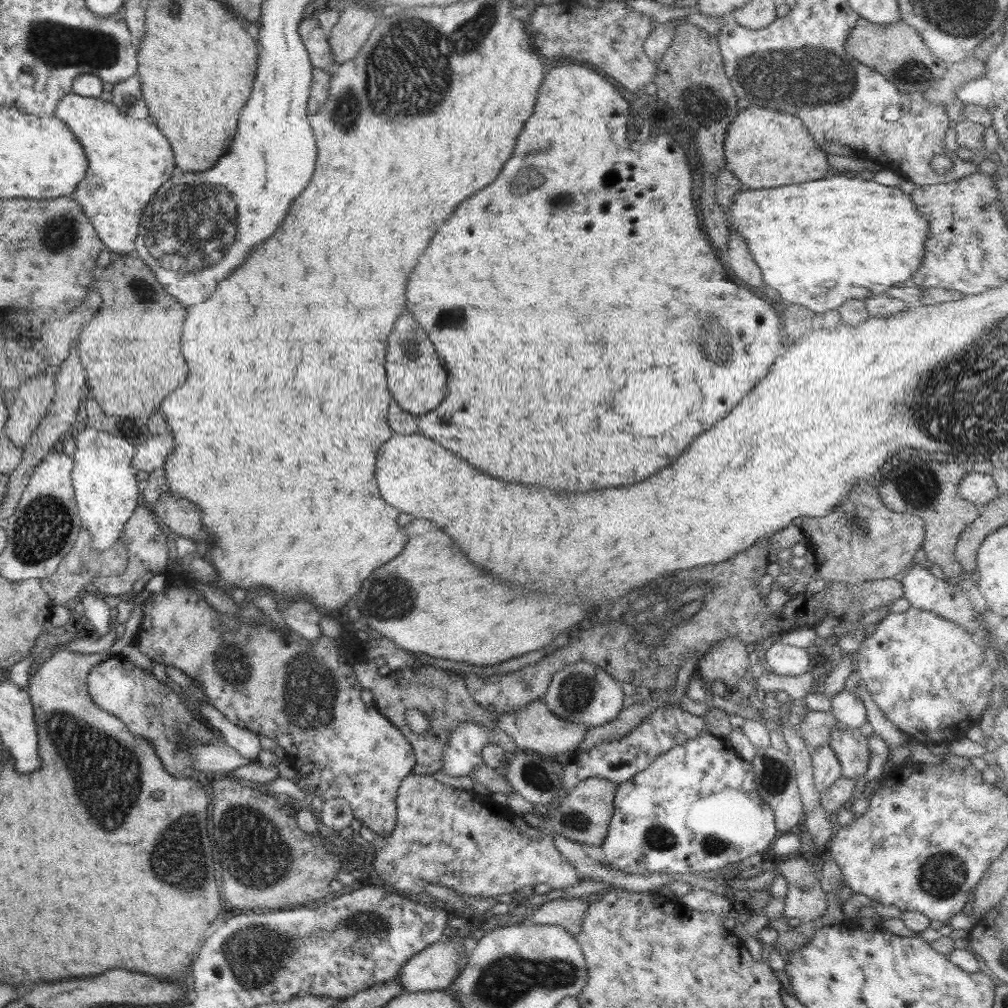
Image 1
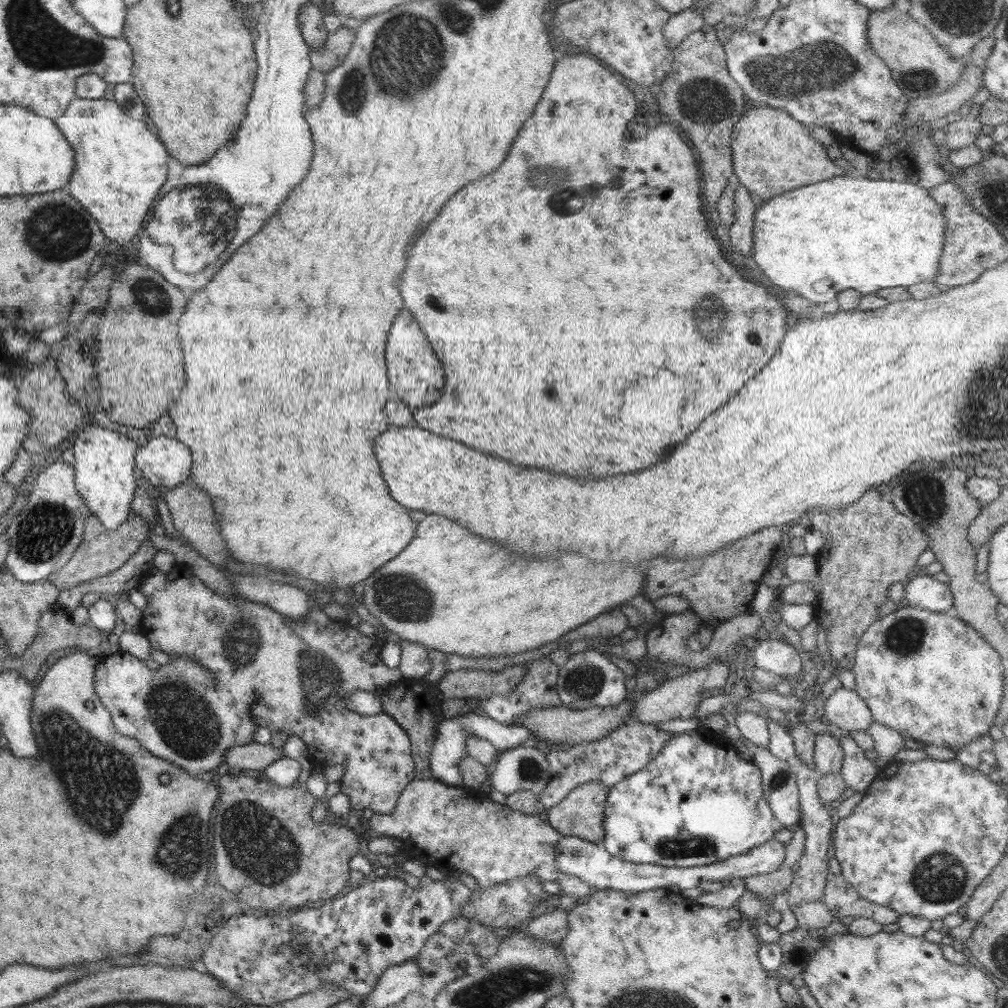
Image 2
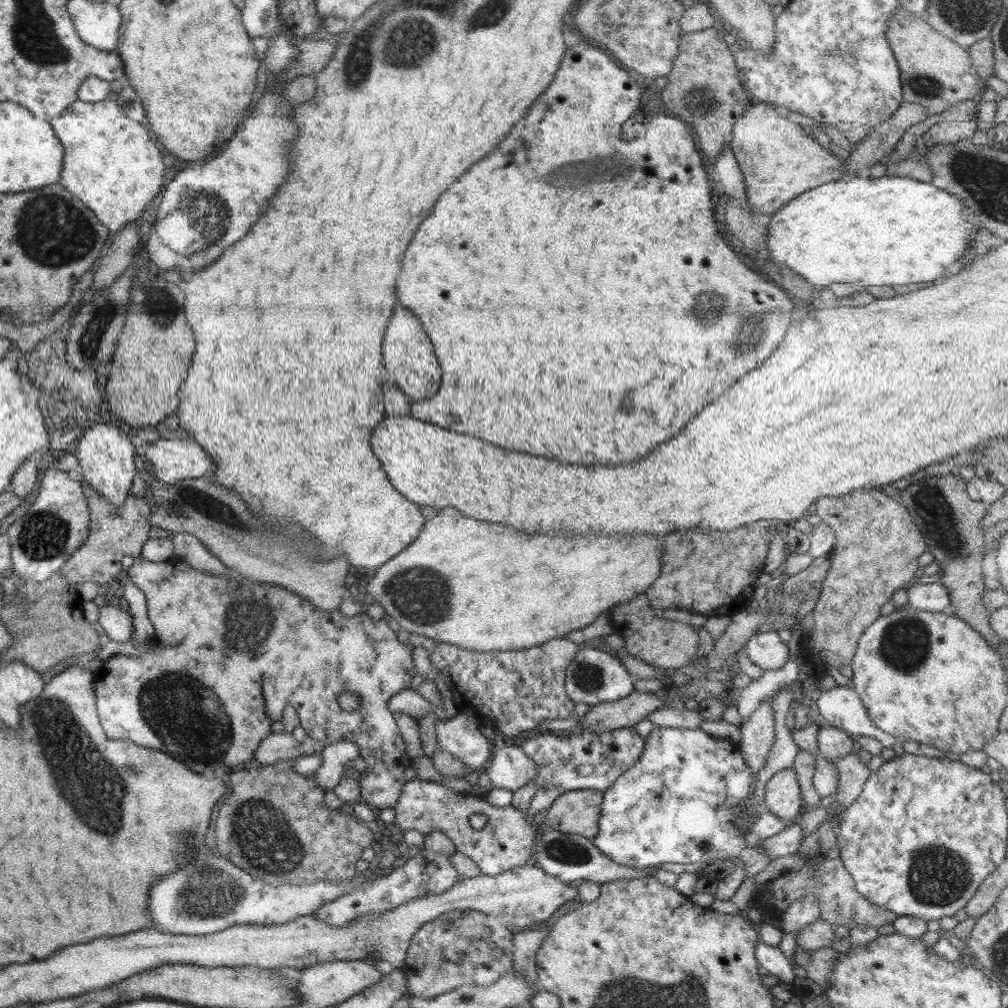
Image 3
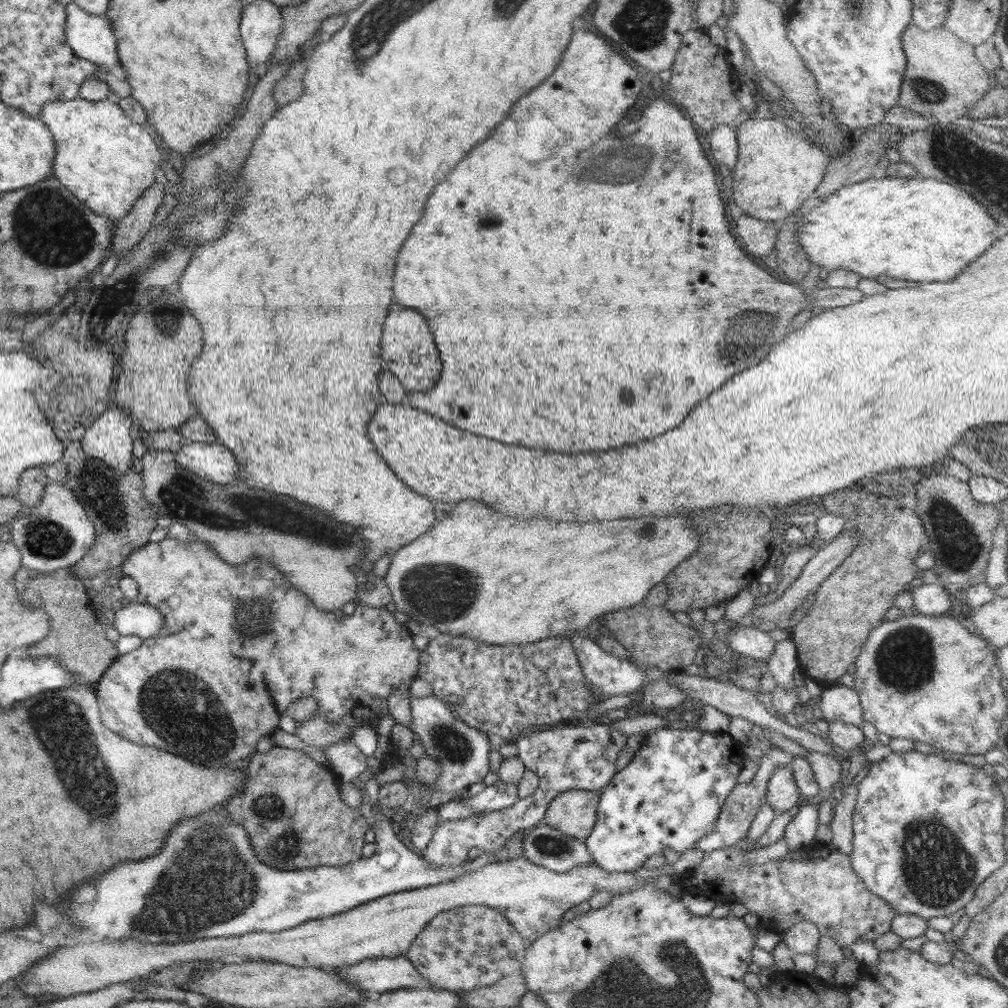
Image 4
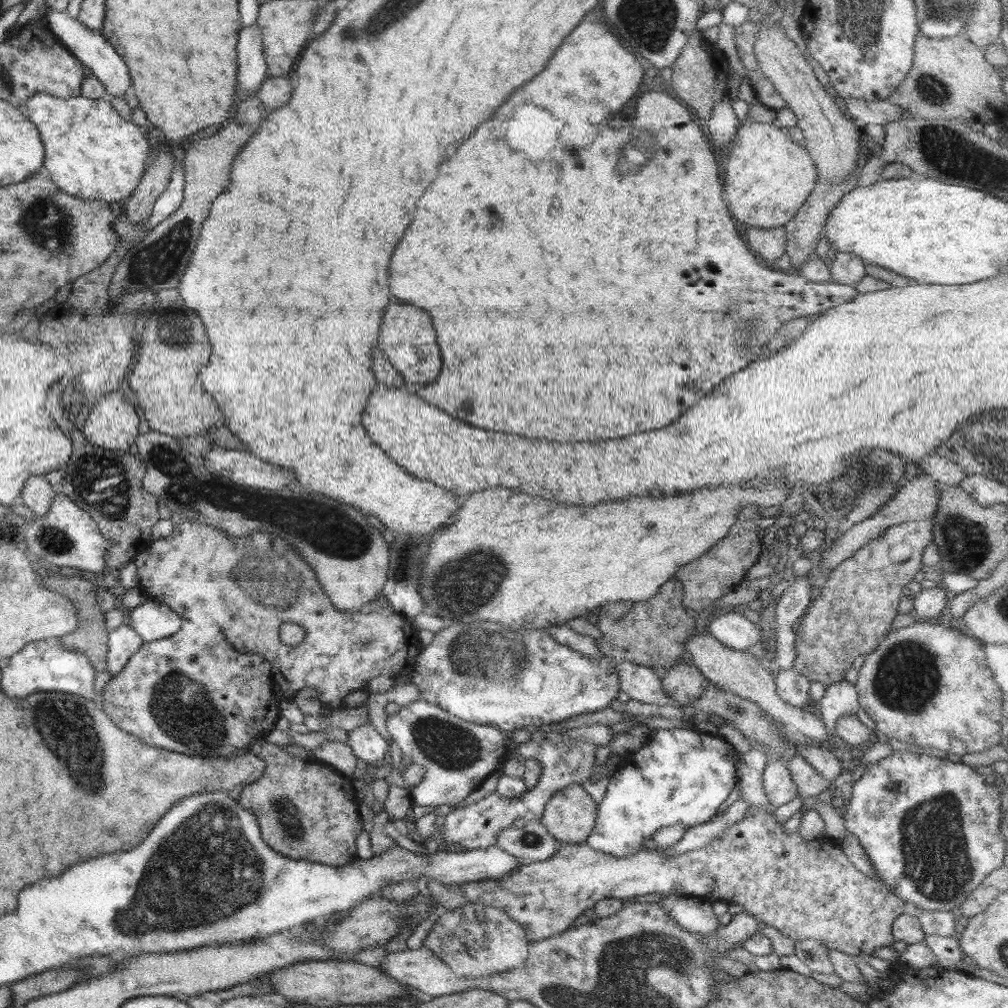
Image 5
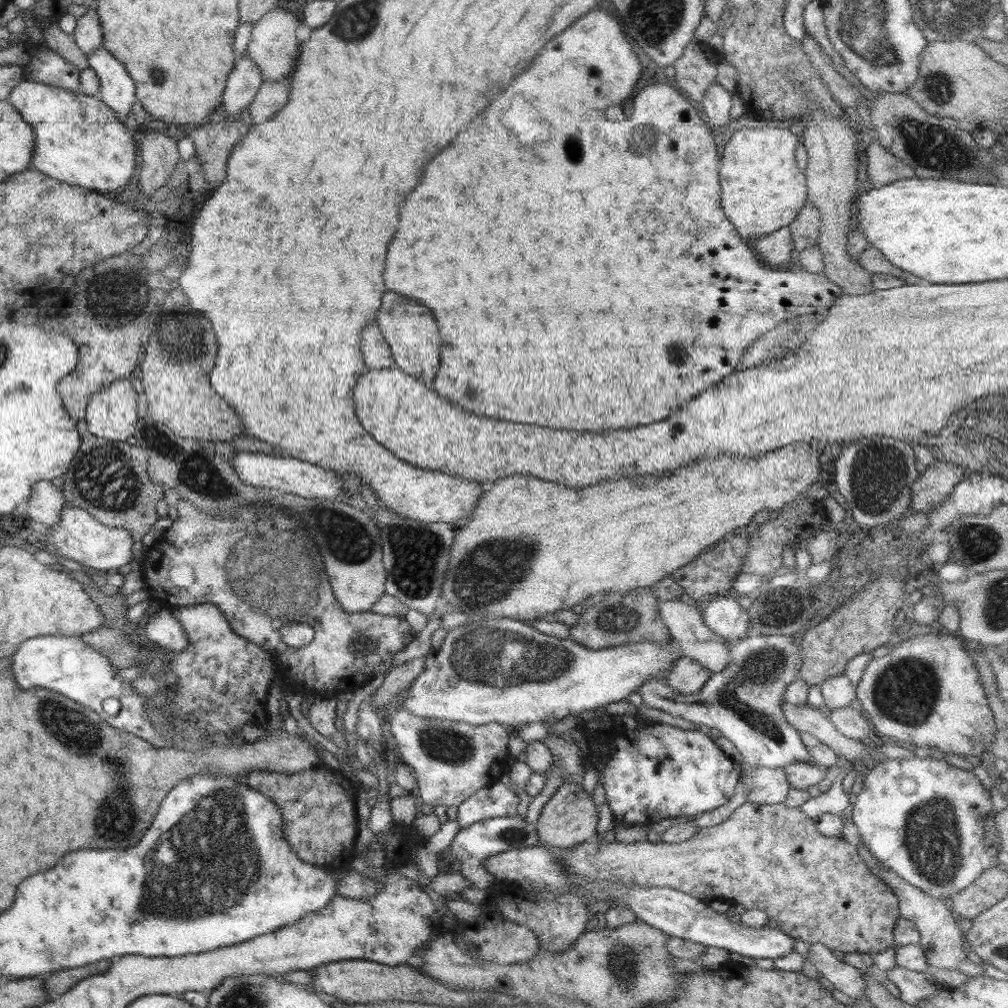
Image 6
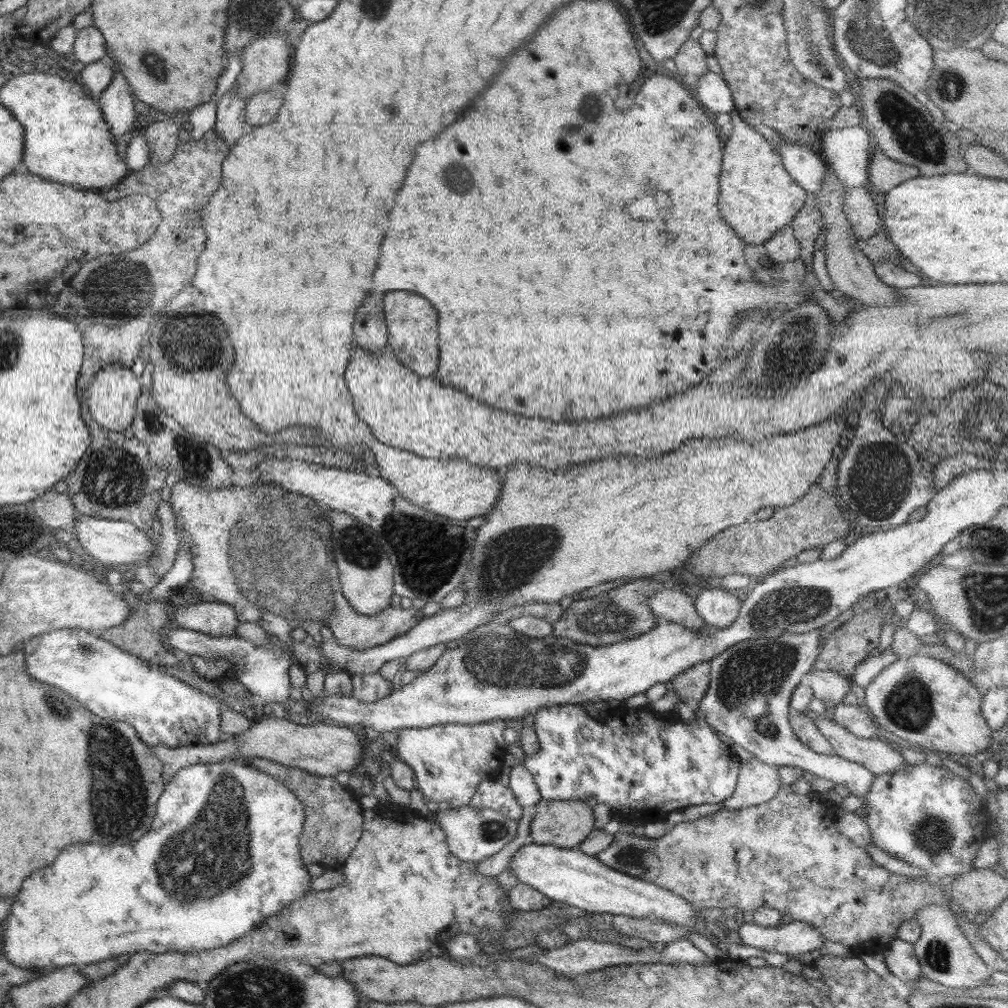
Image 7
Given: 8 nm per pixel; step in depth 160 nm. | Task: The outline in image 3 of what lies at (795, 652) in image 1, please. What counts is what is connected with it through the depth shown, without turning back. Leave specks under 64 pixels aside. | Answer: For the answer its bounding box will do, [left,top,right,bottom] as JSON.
[743,629,790,670]

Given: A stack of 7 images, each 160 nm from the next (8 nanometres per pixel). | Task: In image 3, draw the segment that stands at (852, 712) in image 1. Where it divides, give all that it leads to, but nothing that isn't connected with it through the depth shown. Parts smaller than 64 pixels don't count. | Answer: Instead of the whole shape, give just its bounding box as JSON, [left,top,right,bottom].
[814,685,899,748]

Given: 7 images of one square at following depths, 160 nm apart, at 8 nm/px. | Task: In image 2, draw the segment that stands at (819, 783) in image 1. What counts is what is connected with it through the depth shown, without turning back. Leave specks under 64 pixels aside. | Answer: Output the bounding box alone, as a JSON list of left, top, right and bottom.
[813,728,843,775]

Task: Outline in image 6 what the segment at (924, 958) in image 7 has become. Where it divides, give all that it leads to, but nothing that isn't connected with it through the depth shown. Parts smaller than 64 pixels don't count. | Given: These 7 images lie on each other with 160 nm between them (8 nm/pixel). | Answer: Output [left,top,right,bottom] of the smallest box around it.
[876,870,968,970]

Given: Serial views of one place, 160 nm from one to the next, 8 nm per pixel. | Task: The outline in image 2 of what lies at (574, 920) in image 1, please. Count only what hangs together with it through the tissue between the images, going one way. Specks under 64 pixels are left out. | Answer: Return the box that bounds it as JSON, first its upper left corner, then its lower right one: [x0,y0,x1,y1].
[524,910,568,944]

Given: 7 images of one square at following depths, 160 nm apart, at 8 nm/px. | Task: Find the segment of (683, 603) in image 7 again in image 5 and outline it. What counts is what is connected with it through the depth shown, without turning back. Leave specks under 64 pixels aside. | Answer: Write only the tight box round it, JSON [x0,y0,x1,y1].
[684,631,827,743]

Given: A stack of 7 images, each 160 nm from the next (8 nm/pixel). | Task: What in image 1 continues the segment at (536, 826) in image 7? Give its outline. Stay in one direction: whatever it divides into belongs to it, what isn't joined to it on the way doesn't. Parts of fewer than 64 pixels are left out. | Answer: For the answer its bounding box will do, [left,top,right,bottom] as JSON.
[550,777,617,846]

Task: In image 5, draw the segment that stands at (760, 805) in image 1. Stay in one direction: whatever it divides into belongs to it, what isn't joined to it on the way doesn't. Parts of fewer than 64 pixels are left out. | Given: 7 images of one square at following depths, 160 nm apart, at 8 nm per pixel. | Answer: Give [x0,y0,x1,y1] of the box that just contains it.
[584,728,739,858]

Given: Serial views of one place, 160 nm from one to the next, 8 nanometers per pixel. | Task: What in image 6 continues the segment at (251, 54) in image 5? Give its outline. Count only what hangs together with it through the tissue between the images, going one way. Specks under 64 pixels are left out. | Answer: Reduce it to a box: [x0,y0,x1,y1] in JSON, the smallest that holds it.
[218,52,264,121]

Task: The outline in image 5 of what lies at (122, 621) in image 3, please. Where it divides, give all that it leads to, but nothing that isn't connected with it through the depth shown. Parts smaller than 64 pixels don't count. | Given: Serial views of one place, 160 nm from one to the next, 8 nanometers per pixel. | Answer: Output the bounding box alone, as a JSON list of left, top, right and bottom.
[129,600,182,644]

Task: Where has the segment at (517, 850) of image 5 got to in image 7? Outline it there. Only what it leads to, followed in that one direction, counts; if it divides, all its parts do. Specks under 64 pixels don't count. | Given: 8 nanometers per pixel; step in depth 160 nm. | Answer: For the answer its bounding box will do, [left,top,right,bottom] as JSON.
[435,804,519,863]

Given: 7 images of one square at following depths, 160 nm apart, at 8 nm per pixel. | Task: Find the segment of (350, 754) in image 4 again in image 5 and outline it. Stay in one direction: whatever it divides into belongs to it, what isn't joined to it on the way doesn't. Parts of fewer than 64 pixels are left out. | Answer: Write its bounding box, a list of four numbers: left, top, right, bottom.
[347,722,389,765]

